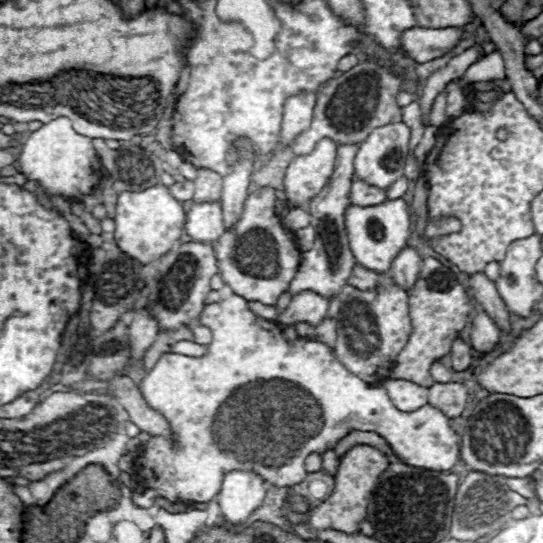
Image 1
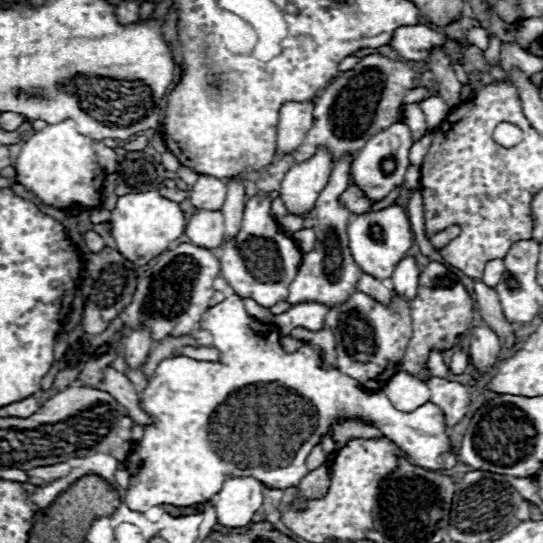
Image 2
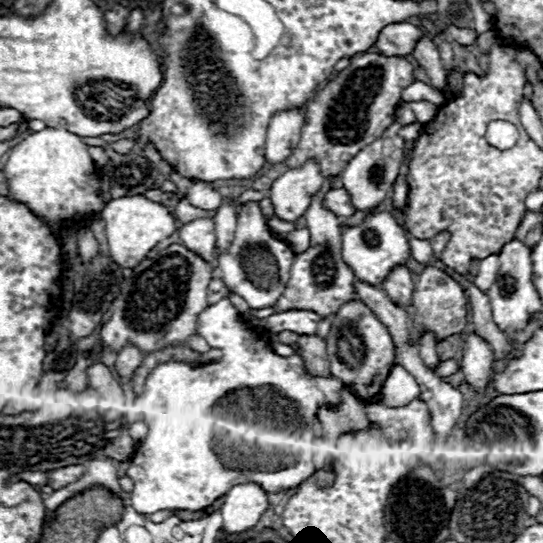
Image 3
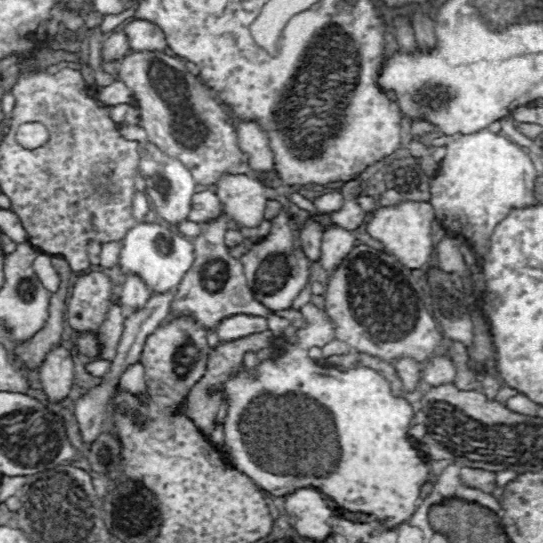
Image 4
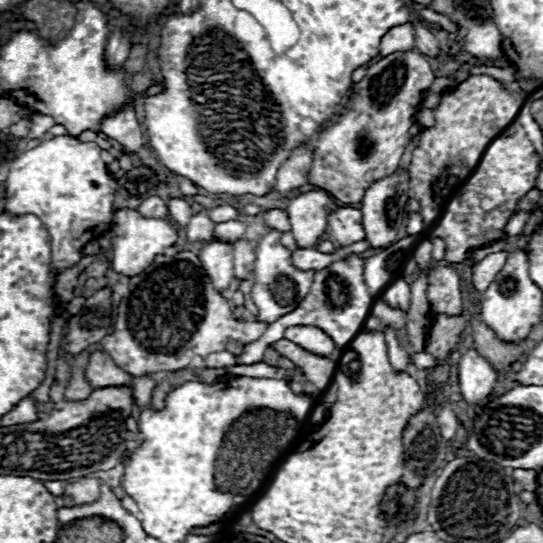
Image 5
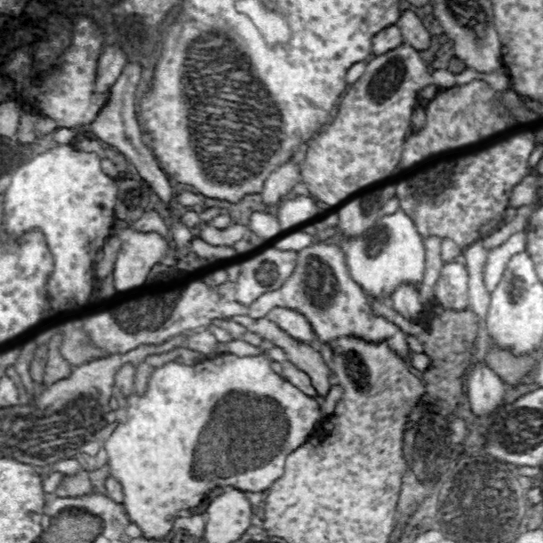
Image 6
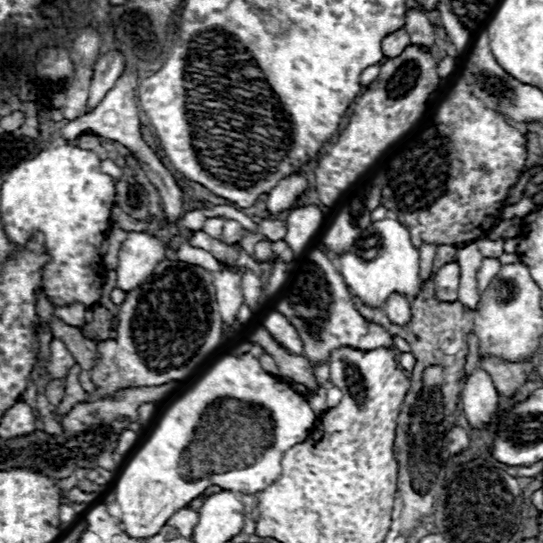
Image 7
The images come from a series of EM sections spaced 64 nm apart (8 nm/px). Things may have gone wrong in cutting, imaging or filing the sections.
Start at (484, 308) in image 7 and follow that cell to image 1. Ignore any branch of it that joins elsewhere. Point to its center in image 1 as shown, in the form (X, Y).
(518, 284)

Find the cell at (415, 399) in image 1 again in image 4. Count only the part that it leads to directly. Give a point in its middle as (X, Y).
(132, 382)

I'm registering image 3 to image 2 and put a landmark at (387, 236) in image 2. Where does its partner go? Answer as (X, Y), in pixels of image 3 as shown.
(380, 236)

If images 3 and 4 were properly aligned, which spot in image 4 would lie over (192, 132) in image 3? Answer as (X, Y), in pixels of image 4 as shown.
(343, 132)

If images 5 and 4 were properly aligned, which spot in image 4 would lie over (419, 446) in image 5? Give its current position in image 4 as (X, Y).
(112, 455)

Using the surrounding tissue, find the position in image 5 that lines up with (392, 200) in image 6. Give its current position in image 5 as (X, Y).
(413, 226)

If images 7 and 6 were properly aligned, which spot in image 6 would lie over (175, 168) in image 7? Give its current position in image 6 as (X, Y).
(172, 171)

